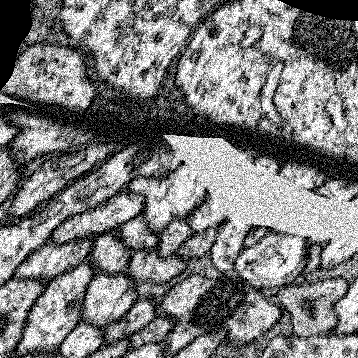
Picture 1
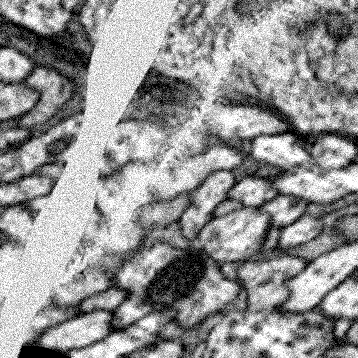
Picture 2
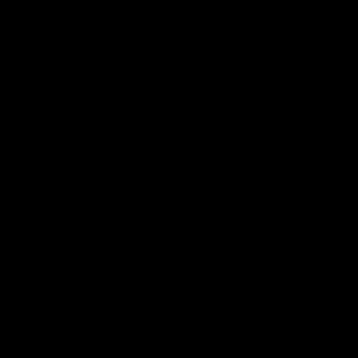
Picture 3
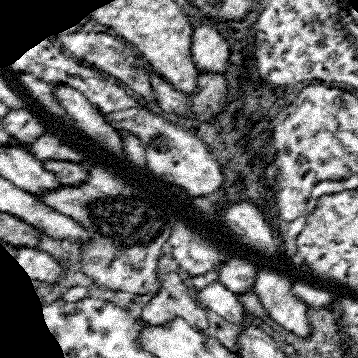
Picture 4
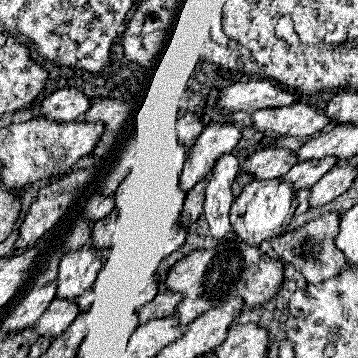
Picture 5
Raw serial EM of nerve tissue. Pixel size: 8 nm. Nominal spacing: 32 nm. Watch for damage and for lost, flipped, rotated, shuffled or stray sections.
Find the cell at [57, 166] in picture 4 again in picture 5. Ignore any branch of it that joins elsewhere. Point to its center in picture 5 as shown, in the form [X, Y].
[164, 304]

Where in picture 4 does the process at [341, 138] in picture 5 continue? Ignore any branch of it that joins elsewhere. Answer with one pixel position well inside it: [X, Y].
[274, 285]

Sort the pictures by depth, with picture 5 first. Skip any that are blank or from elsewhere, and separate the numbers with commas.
5, 1, 2, 4

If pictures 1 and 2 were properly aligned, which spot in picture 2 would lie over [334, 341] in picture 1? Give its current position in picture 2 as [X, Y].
[290, 313]

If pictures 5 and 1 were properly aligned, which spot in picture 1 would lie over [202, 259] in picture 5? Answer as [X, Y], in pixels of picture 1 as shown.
[201, 288]

